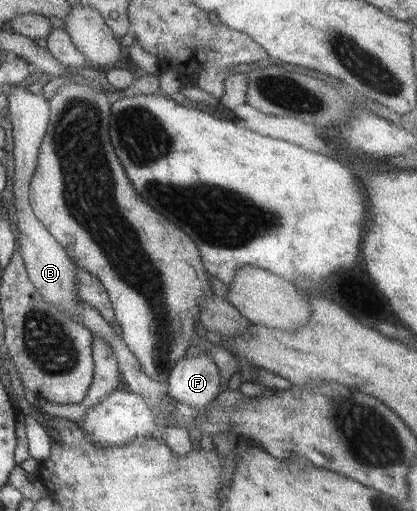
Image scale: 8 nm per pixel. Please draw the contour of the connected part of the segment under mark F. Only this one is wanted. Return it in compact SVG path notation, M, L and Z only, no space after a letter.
M195 356L179 360L170 371L166 384L166 394L178 403L194 409L205 408L212 403L219 390L218 369L210 357Z

